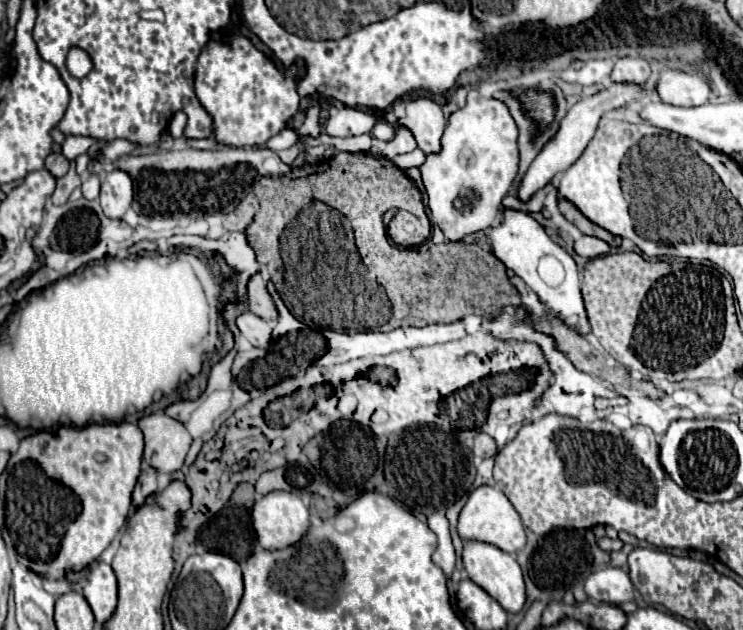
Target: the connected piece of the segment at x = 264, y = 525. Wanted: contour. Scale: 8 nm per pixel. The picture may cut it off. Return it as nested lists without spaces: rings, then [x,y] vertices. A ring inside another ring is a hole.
[[[273,490],[255,500],[251,520],[253,520],[253,530],[257,534],[257,542],[265,550],[281,550],[281,548],[295,544],[309,530],[309,508],[301,502],[299,496],[295,496],[291,492]],[[289,506],[295,508],[295,516],[289,516]]]

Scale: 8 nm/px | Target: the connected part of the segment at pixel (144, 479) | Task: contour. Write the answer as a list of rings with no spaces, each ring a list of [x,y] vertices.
[[[145,466],[139,480],[137,480],[137,484],[135,484],[135,490],[133,490],[133,510],[143,506],[143,502],[149,502],[151,496],[155,494],[155,490],[157,490],[155,470]]]

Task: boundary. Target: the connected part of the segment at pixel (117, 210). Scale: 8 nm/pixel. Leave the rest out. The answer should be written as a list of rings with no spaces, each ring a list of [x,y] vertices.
[[[113,170],[101,184],[101,208],[109,218],[121,218],[133,202],[133,182],[123,170]]]

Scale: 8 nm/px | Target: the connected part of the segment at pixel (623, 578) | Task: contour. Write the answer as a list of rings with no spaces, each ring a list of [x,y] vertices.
[[[603,568],[591,574],[585,582],[585,592],[599,602],[629,602],[633,600],[633,584],[621,568]]]

